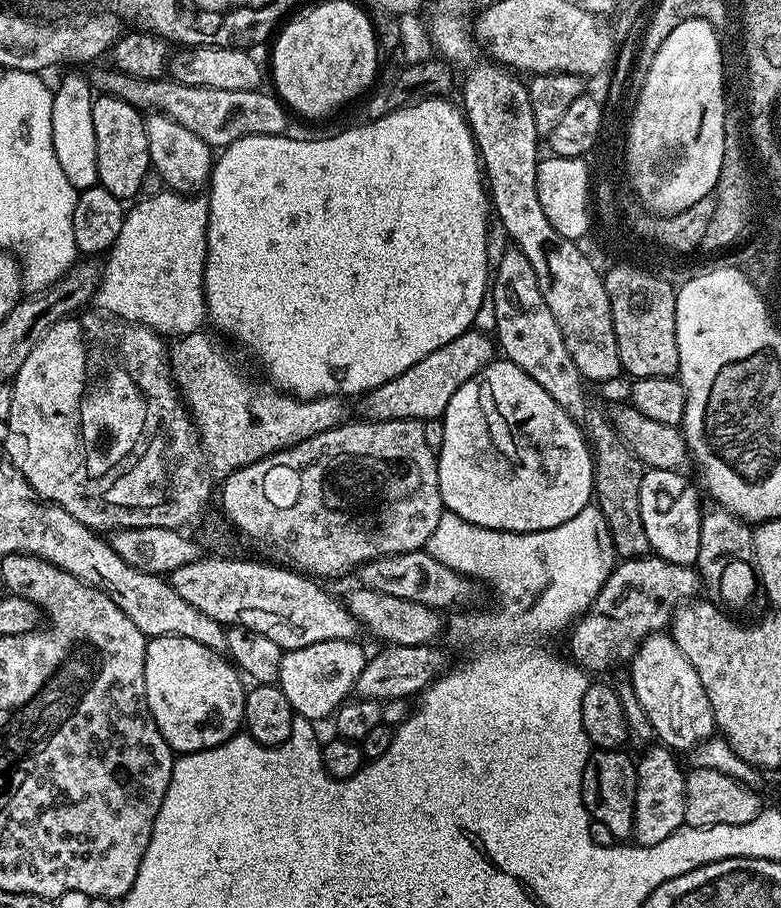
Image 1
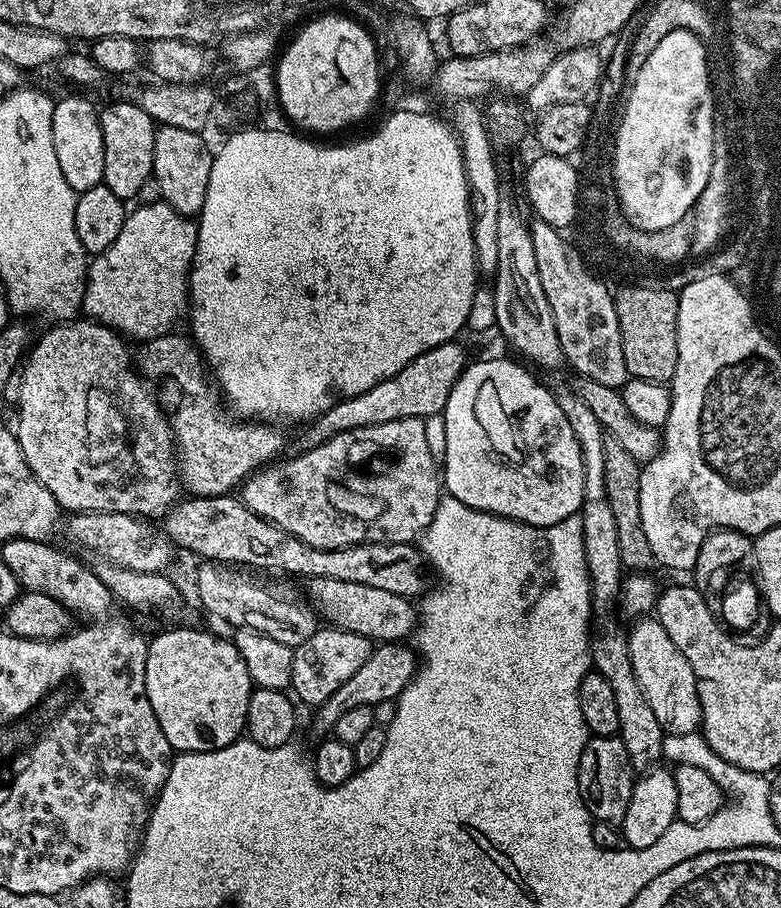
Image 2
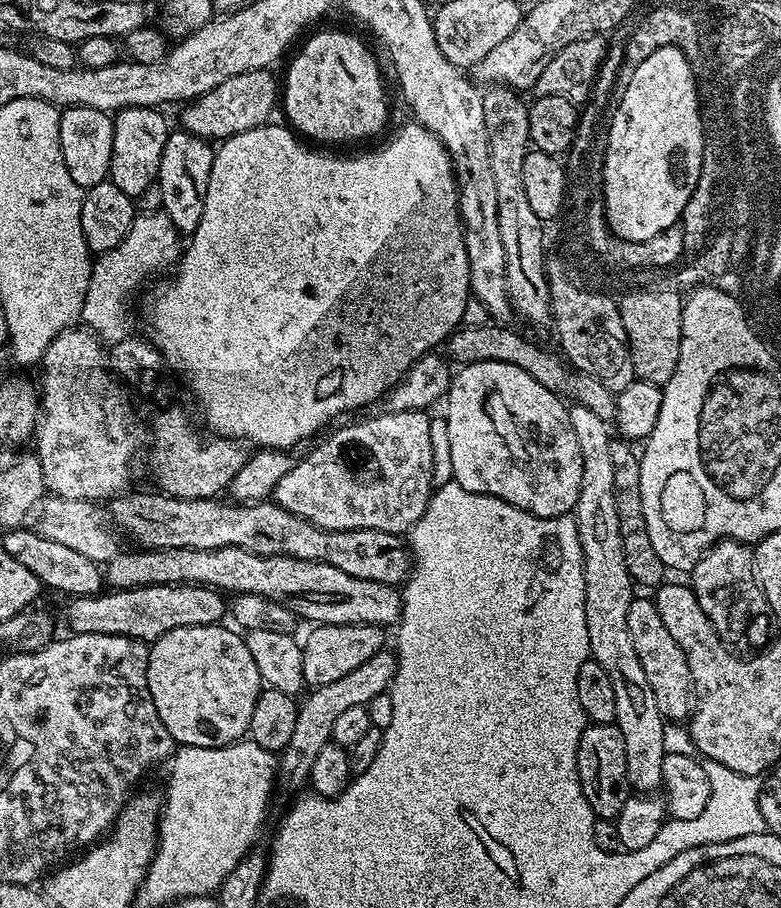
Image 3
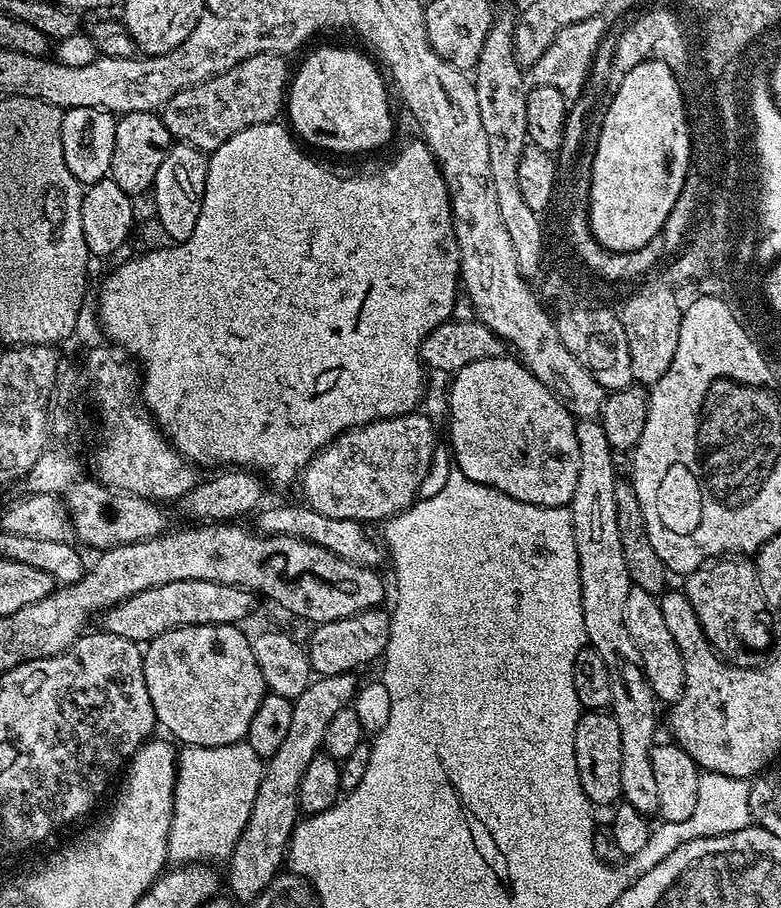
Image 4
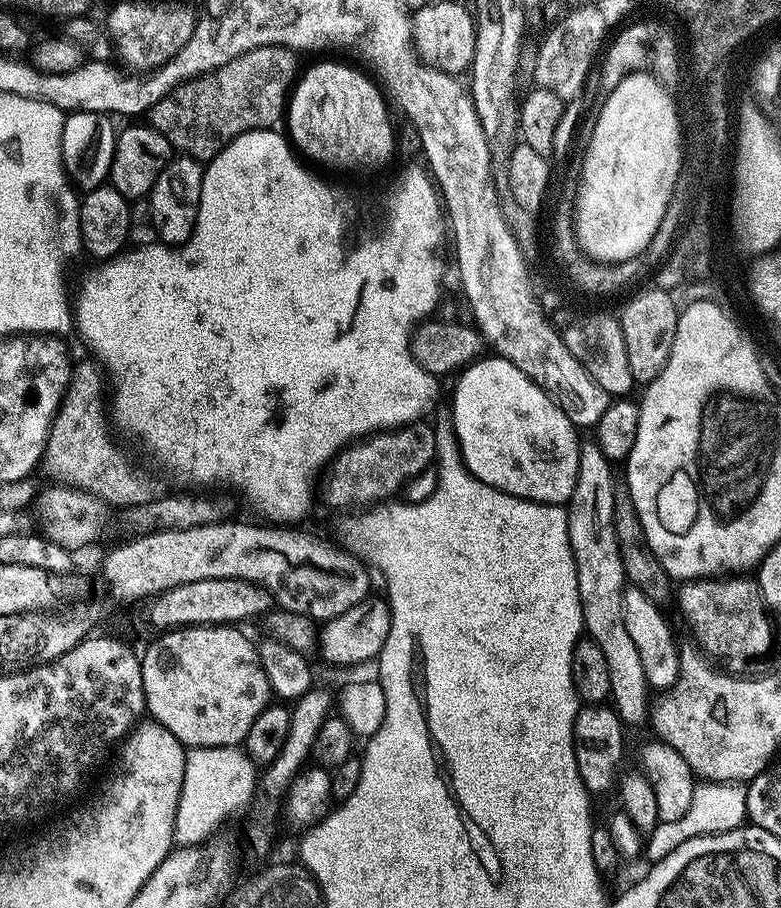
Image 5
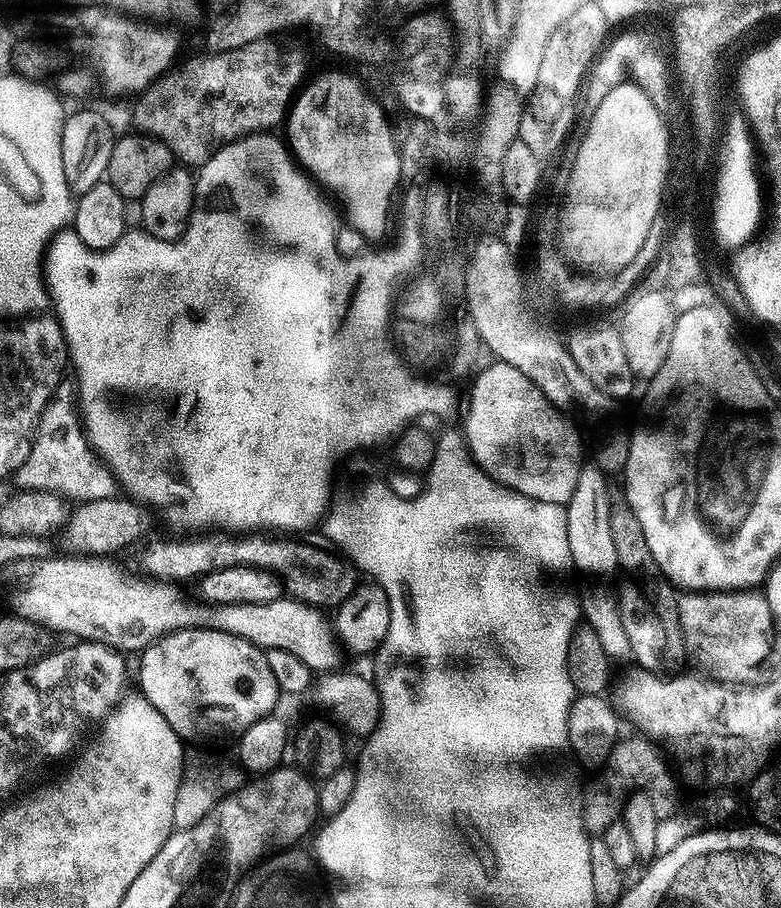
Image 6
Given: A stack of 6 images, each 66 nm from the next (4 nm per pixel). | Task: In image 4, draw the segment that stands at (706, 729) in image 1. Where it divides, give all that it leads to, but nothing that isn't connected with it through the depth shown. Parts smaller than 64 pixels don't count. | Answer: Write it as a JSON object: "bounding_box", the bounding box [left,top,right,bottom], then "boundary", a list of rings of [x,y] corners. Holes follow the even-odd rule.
{"bounding_box":[626,587,684,702],"boundary":[[[632,587],[626,594],[626,634],[630,634],[634,646],[638,646],[638,658],[644,667],[646,678],[652,687],[657,701],[675,702],[684,695],[684,667],[682,654],[678,650],[678,642],[670,634],[666,626],[666,618],[662,618],[662,610],[657,597],[646,590]]]}

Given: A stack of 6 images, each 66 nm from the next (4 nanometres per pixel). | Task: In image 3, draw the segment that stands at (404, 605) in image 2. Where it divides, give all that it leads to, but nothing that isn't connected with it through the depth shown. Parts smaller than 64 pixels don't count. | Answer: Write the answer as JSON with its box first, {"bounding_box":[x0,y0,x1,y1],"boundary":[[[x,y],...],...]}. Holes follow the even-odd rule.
{"bounding_box":[102,548,401,625],"boundary":[[[158,548],[155,550],[123,551],[102,568],[102,580],[109,589],[141,588],[151,584],[198,584],[219,590],[224,594],[254,594],[267,600],[284,604],[301,621],[312,620],[318,624],[379,624],[395,625],[400,618],[401,593],[391,584],[370,582],[366,578],[354,578],[336,566],[322,562],[306,562],[302,558],[289,556],[259,556],[241,548],[215,548],[194,550],[193,548]]]}

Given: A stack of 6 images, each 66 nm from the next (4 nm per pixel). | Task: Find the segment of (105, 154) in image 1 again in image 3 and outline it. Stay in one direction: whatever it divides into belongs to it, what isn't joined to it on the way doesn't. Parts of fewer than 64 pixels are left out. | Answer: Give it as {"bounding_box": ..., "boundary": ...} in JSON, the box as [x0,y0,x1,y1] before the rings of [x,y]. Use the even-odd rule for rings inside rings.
{"bounding_box":[108,108,170,198],"boundary":[[[122,108],[115,113],[108,176],[112,184],[122,190],[122,194],[134,198],[142,194],[146,186],[157,183],[162,150],[166,146],[170,131],[170,125],[164,121],[162,113],[163,111],[155,108]]]}

